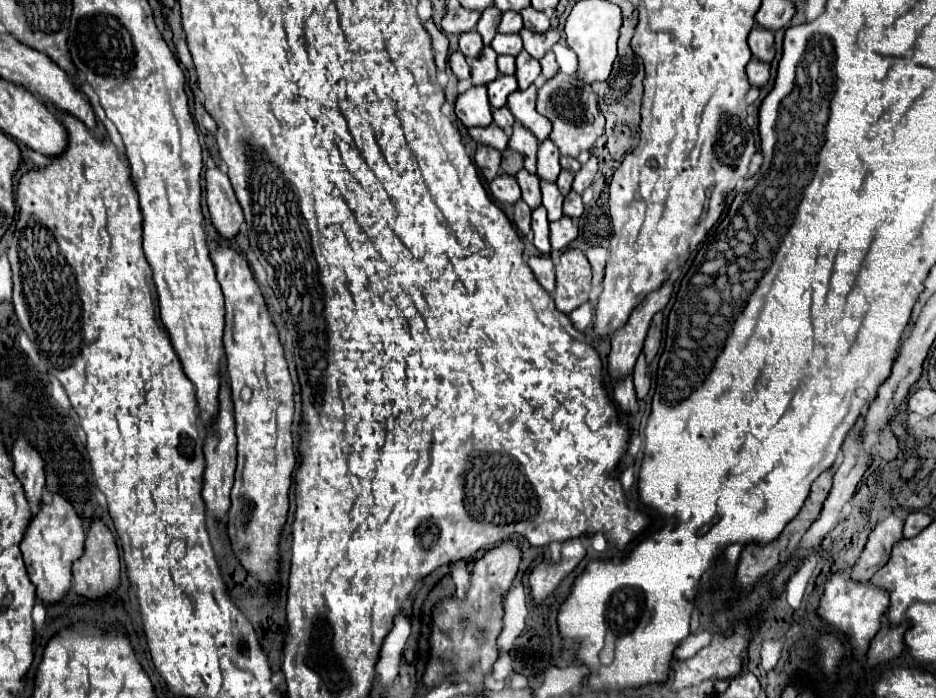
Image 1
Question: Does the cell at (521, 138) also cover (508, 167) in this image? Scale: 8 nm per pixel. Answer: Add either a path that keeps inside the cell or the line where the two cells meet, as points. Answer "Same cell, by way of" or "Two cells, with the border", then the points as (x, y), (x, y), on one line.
Two cells, with the border (508, 147), (512, 148), (513, 151), (519, 152), (523, 156), (524, 169)

